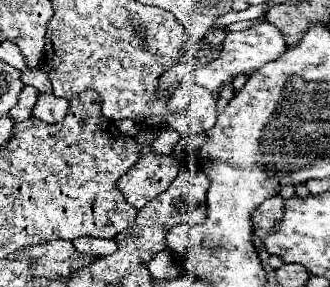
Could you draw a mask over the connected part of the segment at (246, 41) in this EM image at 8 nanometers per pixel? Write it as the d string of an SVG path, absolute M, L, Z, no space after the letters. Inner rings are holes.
M268 21L256 23L254 27L250 27L246 31L240 31L240 33L226 31L226 37L222 41L220 57L210 61L210 63L206 63L206 65L202 65L202 67L198 67L194 71L194 79L196 79L196 83L200 87L204 87L208 91L214 91L214 93L220 93L222 85L226 81L232 81L240 73L252 73L252 71L260 69L268 61L278 59L284 51L286 51L286 41L284 41L282 33L276 29L276 25L270 25Z

